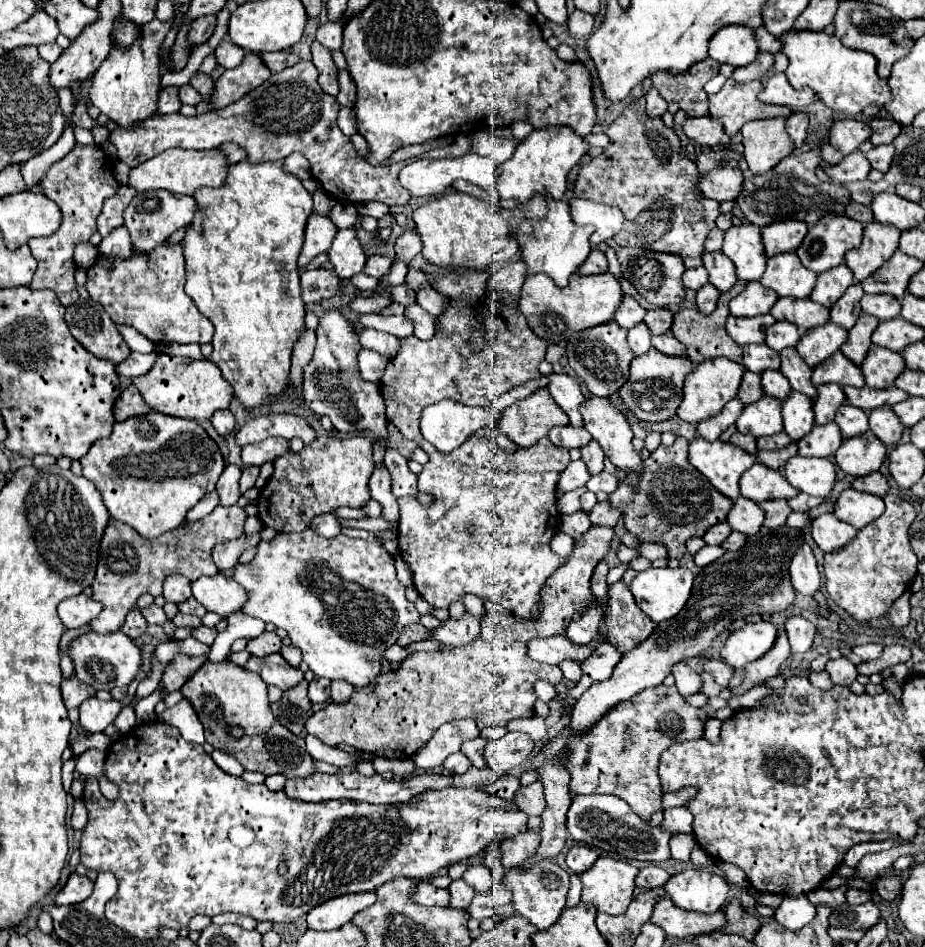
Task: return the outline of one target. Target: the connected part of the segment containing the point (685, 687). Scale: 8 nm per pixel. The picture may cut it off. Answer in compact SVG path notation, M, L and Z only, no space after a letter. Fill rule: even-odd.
M676 662L672 666L672 676L674 676L674 686L682 696L700 692L700 684L702 684L700 676L694 670L690 670L684 662Z

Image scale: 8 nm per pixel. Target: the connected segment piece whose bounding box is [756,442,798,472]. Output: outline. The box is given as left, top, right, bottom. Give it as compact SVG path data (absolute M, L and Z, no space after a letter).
M792 442L792 444L784 446L784 448L772 450L772 452L768 452L768 450L758 450L758 452L756 452L756 458L758 458L760 464L764 464L764 466L776 470L776 472L780 472L780 470L784 468L784 464L786 464L792 456L796 456L796 452L798 452L798 450L796 450L796 442Z

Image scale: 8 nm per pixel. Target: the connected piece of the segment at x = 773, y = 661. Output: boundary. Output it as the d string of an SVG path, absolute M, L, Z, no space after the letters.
M780 628L778 634L776 634L776 640L774 640L774 646L762 658L758 658L758 660L754 660L754 662L750 662L746 666L746 678L738 688L732 690L732 694L744 694L746 690L762 684L764 680L768 680L772 676L776 676L780 666L782 666L782 662L788 656L790 656L788 638L786 638L784 628Z

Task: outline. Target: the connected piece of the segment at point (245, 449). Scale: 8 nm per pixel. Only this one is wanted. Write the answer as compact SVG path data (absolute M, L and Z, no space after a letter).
M266 438L262 442L242 446L242 462L244 466L262 466L276 460L284 452L288 452L288 440Z

